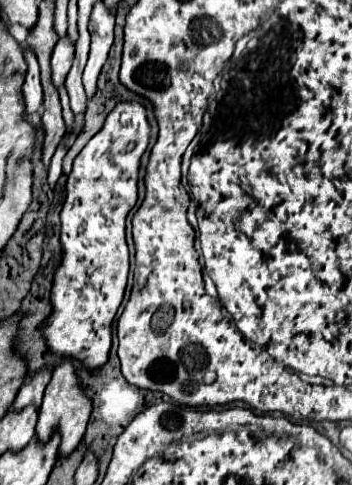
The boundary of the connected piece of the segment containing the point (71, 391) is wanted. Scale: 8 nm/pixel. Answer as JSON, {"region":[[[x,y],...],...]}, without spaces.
{"region":[[[64,361],[60,367],[54,369],[52,373],[52,381],[46,387],[44,393],[44,401],[40,405],[40,413],[38,413],[38,423],[36,423],[36,439],[40,443],[50,441],[50,437],[54,433],[60,435],[60,449],[58,449],[58,457],[68,457],[82,441],[84,431],[86,431],[86,423],[90,417],[92,405],[90,399],[84,395],[76,375],[74,375],[74,367],[70,361]]]}

